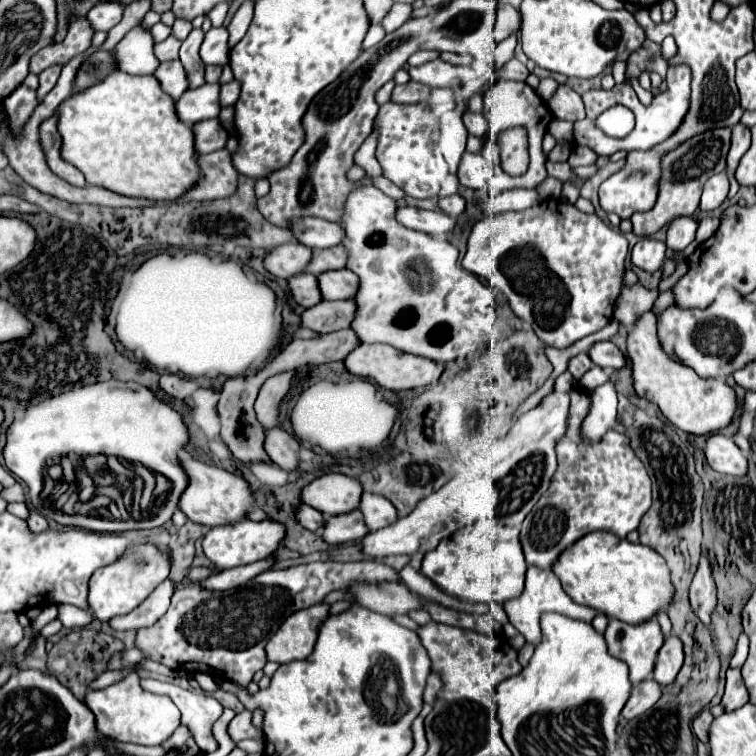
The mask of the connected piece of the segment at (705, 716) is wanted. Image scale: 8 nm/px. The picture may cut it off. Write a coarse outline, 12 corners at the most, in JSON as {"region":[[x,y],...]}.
{"region":[[709,709],[693,719],[695,737],[707,745],[707,729],[711,727]]}

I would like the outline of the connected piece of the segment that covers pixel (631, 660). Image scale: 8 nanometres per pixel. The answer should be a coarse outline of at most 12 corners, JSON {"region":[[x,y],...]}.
{"region":[[611,619],[609,653],[627,663],[633,685],[651,677],[663,635],[655,619]]}

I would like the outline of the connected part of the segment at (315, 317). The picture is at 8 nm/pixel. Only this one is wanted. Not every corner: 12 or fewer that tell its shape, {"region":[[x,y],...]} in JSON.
{"region":[[321,301],[301,315],[303,327],[319,333],[349,329],[357,305]]}

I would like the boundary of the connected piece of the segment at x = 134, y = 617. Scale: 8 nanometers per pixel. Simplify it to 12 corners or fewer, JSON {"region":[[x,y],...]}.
{"region":[[167,579],[137,609],[113,617],[115,631],[153,625],[167,613],[173,581]]}

